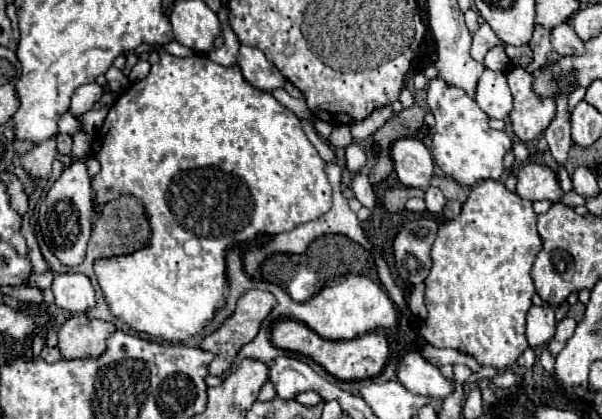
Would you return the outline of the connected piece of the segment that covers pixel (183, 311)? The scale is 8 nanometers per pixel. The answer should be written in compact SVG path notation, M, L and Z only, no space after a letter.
M155 44L153 48L159 54L159 62L151 66L151 72L147 78L131 84L125 90L125 94L119 96L119 100L109 110L109 114L97 134L97 142L93 144L93 156L101 162L101 172L91 178L91 186L95 192L97 204L109 202L121 194L131 194L145 206L145 214L149 216L151 228L153 228L151 244L147 248L133 252L131 256L97 260L95 274L97 274L97 280L99 280L103 294L107 298L107 304L115 316L119 316L123 322L127 322L131 328L135 328L143 334L157 336L157 338L171 340L171 342L179 342L179 340L185 340L189 336L199 334L213 320L215 310L219 306L223 306L223 302L225 302L225 296L223 296L225 284L227 284L227 280L225 280L225 250L233 244L255 240L255 236L259 236L259 234L275 236L281 232L289 232L305 222L317 220L319 216L327 214L331 210L331 184L325 174L325 162L317 154L317 150L309 142L309 138L305 136L305 132L301 128L301 120L289 108L281 106L271 96L271 92L265 92L265 90L259 90L259 88L247 84L239 66L225 68L221 64L211 62L205 56L175 58L169 52L165 52L163 46Z

